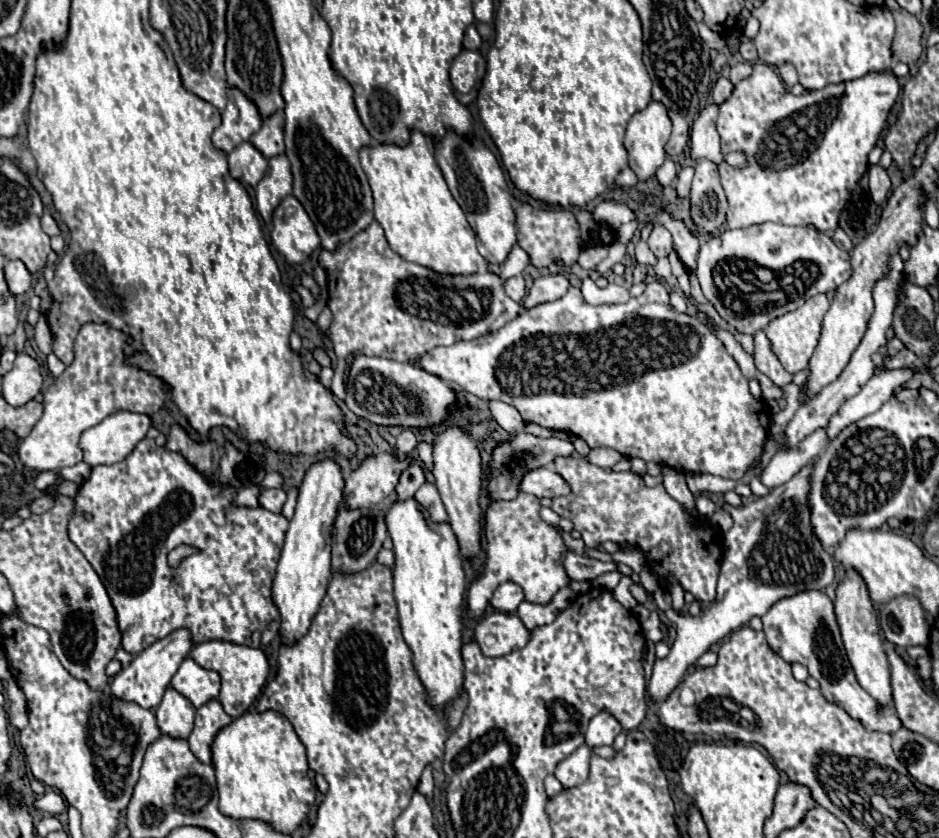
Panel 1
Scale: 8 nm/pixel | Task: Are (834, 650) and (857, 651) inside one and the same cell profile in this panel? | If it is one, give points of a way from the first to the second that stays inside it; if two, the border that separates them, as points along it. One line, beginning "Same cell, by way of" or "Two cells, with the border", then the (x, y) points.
Two cells, with the border (833, 598), (841, 637), (858, 684), (876, 701), (880, 708), (893, 707)

